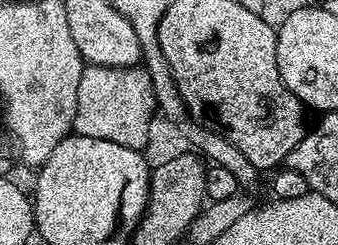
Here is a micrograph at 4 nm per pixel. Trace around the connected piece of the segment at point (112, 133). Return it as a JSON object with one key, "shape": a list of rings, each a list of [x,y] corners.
{"shape":[[[83,66],[78,90],[78,112],[74,131],[84,137],[116,141],[116,145],[145,148],[150,139],[150,118],[154,115],[154,83],[141,66]]]}

